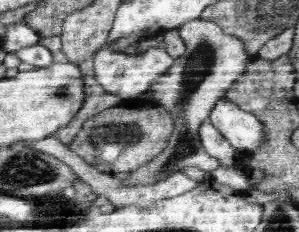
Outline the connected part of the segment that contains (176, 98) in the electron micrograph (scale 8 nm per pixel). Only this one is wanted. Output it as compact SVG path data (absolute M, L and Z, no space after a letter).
M194 19L179 26L177 31L184 41L185 53L179 60L174 60L172 66L162 72L145 93L152 95L153 100L172 114L172 136L165 148L146 162L146 166L130 172L124 184L150 186L186 167L198 167L210 173L222 166L220 161L205 151L199 128L210 118L215 104L224 98L228 88L245 72L245 66L253 56L245 54L244 46L236 36L224 33L212 21Z

